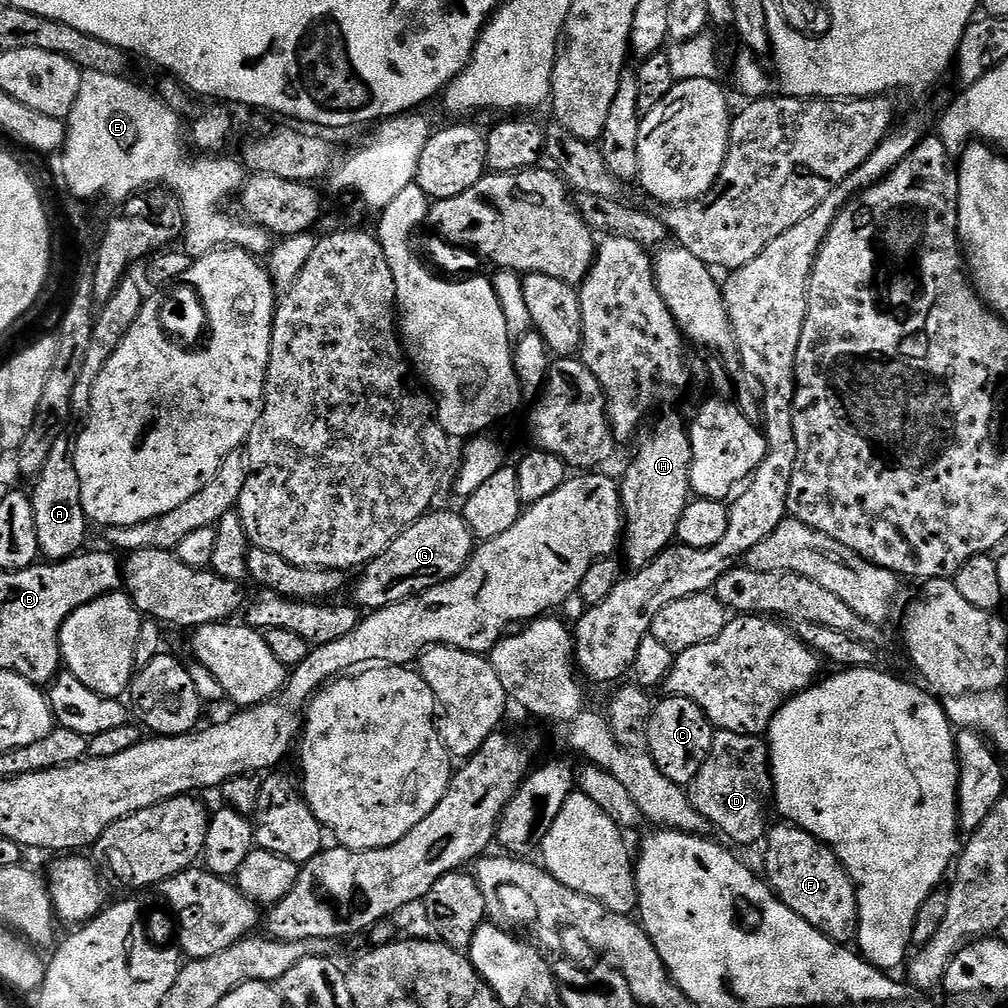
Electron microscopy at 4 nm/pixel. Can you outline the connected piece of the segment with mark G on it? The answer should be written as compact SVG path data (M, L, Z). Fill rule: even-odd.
M429 511L414 521L378 558L364 565L360 581L350 597L351 603L360 610L375 610L394 606L411 596L422 594L463 570L474 551L474 537L466 526L463 515L456 512Z

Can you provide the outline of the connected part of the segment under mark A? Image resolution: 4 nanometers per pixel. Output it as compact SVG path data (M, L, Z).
M63 450L52 452L50 458L46 460L46 466L42 466L40 473L35 476L33 484L36 485L30 489L30 495L34 506L34 530L38 530L38 546L40 547L41 557L45 561L55 562L77 555L87 545L84 543L88 540L90 521L82 510L82 494L78 482L78 470L74 466L72 452L68 450L66 452L63 452Z

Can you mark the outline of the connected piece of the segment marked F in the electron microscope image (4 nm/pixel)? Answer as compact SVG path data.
M780 822L780 825L773 827L767 833L766 845L768 844L768 853L764 856L764 868L768 871L766 875L766 883L769 888L780 901L786 906L790 906L790 910L794 910L794 914L798 914L798 918L806 918L806 922L810 922L810 926L814 926L814 930L818 930L822 934L826 934L826 938L830 938L835 944L843 944L845 946L851 945L856 939L856 931L858 930L858 898L856 897L856 883L850 878L850 874L842 866L842 862L837 856L832 853L831 848L827 848L825 844L818 838L814 838L808 832L803 832L787 822Z

